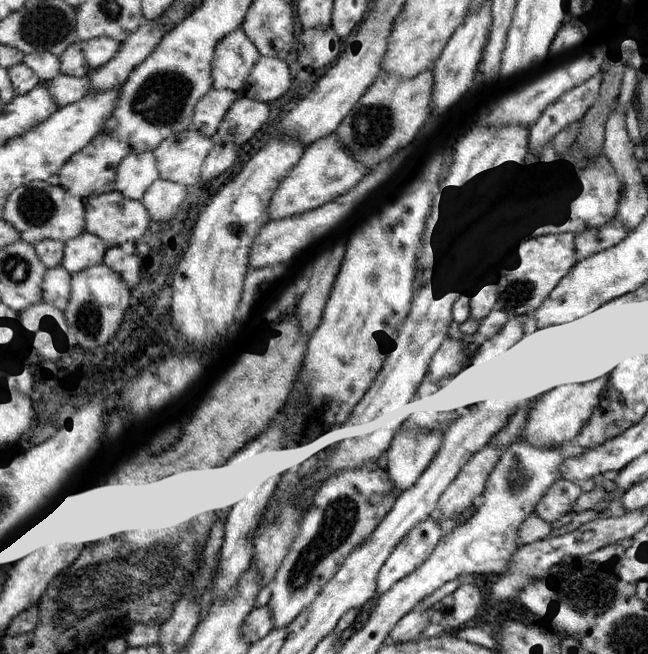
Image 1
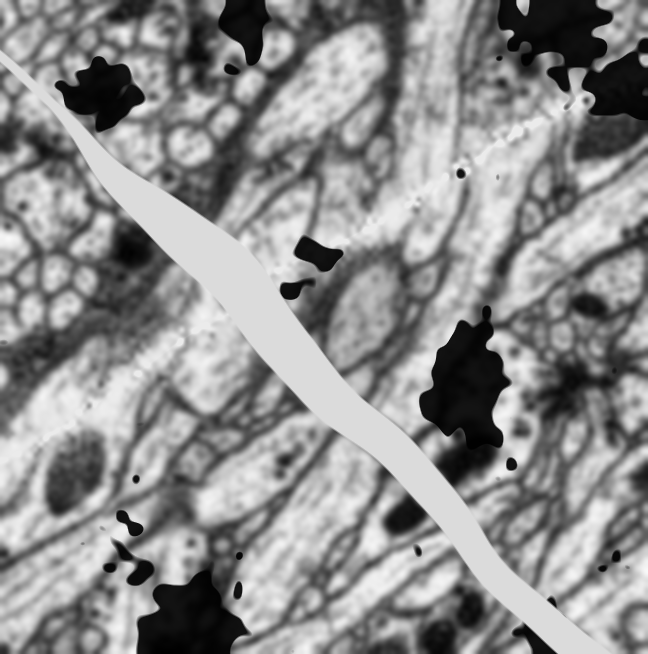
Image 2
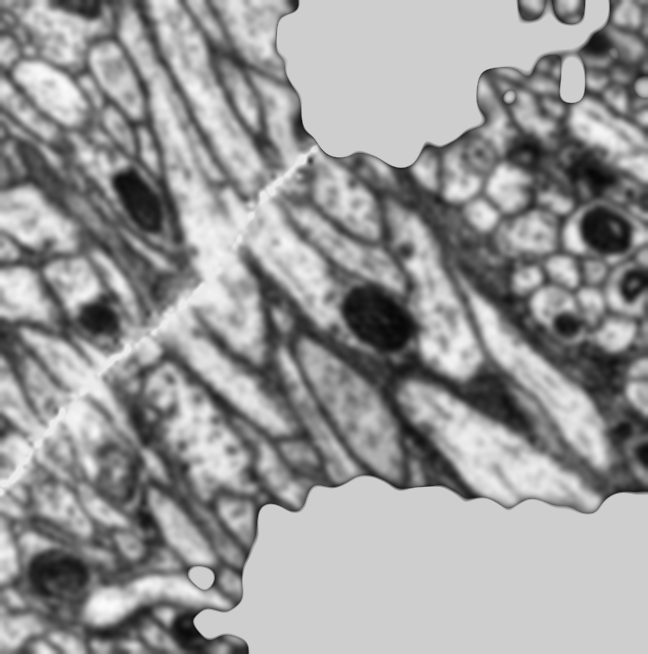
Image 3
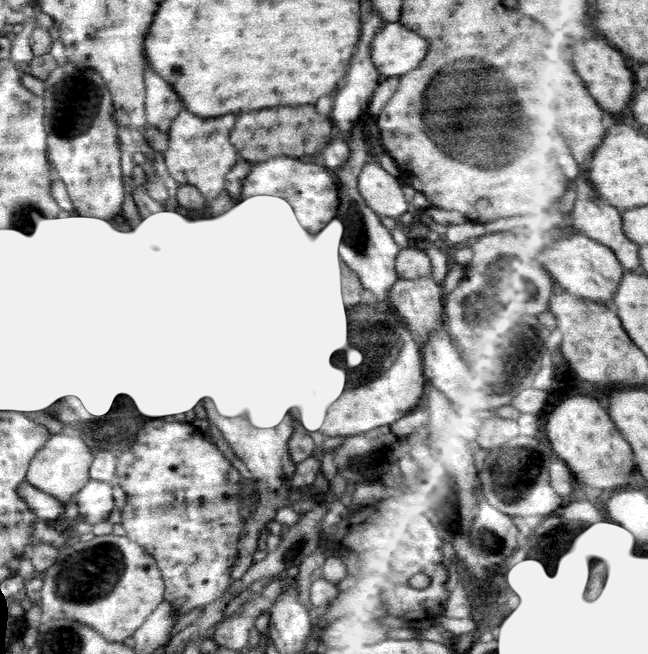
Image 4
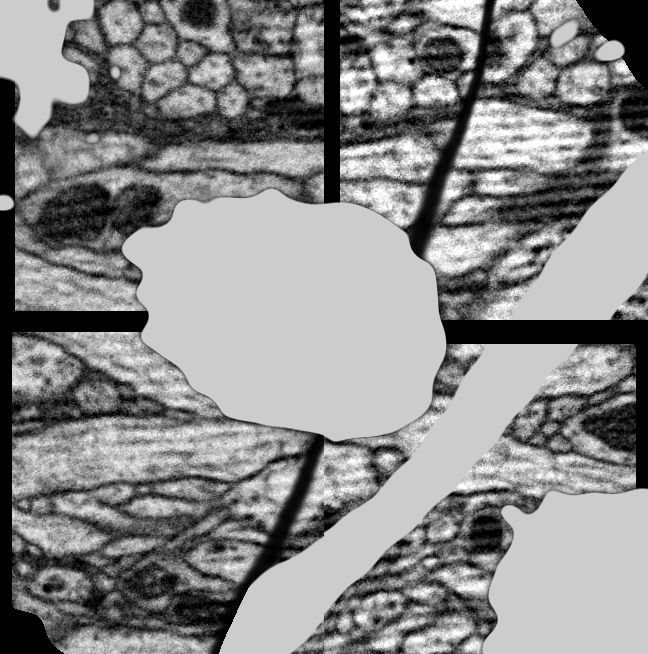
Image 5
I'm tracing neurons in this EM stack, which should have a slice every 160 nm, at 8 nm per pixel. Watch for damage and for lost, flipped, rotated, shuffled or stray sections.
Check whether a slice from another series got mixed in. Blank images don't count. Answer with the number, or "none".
4

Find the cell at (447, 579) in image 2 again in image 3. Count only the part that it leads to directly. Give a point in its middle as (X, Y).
(177, 530)

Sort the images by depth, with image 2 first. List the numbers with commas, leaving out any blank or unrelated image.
2, 5, 3, 1

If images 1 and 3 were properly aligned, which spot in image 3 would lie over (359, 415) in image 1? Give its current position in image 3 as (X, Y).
(265, 444)

